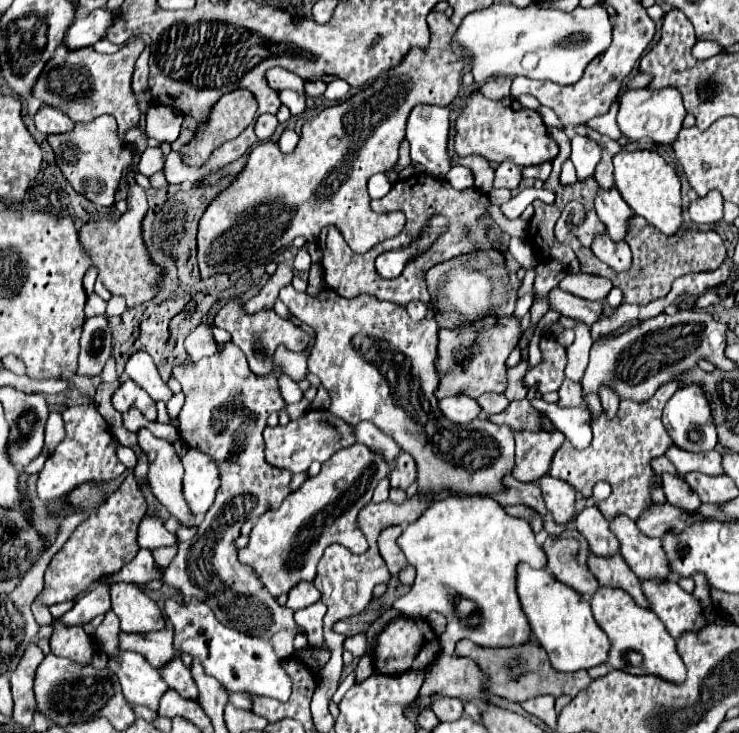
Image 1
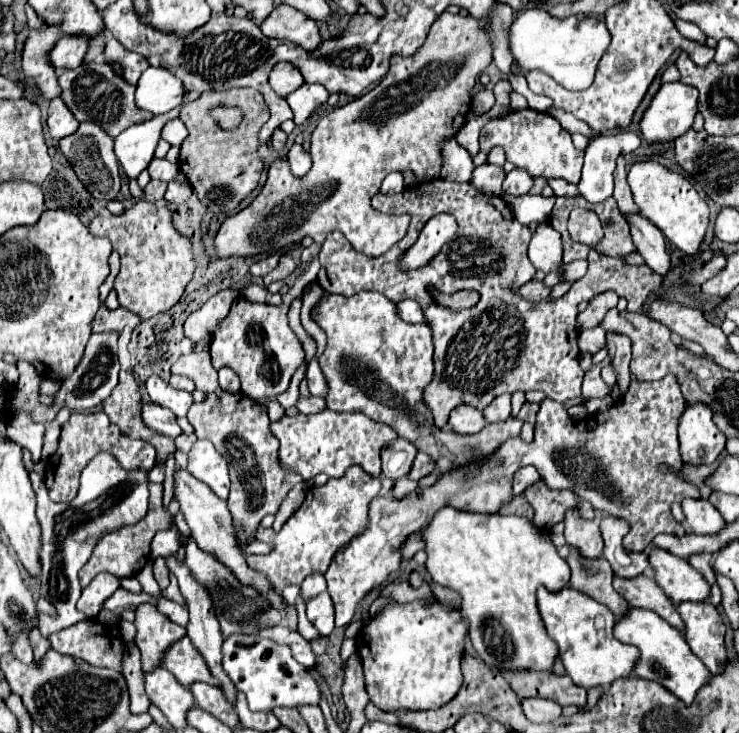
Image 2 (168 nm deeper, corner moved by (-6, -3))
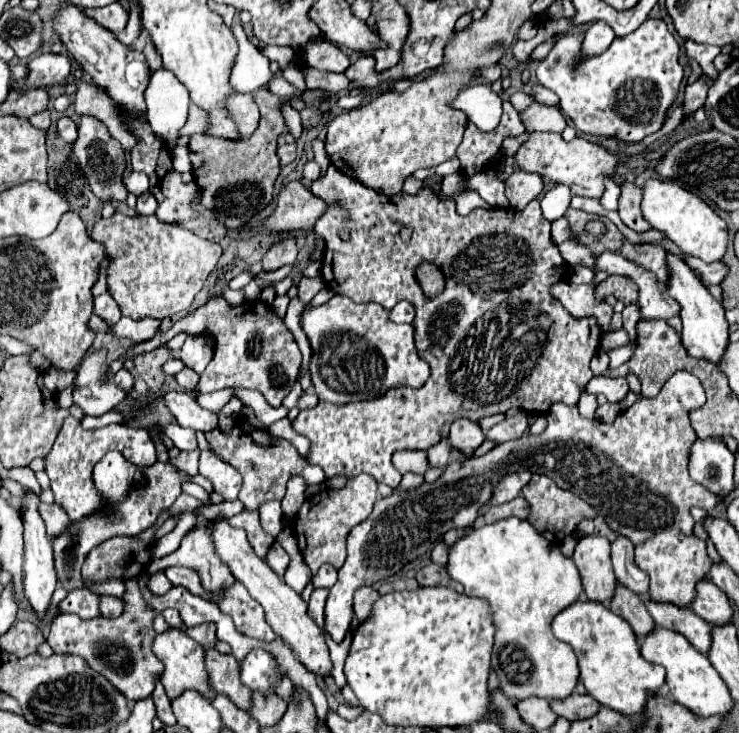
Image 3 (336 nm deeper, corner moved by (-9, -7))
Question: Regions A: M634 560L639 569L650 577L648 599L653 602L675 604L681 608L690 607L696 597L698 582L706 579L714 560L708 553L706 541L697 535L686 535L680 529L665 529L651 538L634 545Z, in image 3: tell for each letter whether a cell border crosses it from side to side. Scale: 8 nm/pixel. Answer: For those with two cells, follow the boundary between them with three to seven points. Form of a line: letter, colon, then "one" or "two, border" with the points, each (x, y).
A: one

